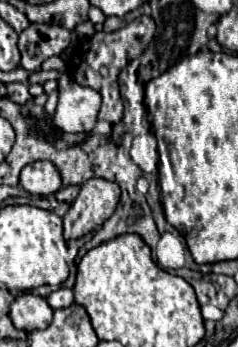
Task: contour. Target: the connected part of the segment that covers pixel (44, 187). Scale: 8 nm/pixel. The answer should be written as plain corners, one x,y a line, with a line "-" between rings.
36,161
22,169
20,185
30,195
52,195
62,187
62,179
50,161

